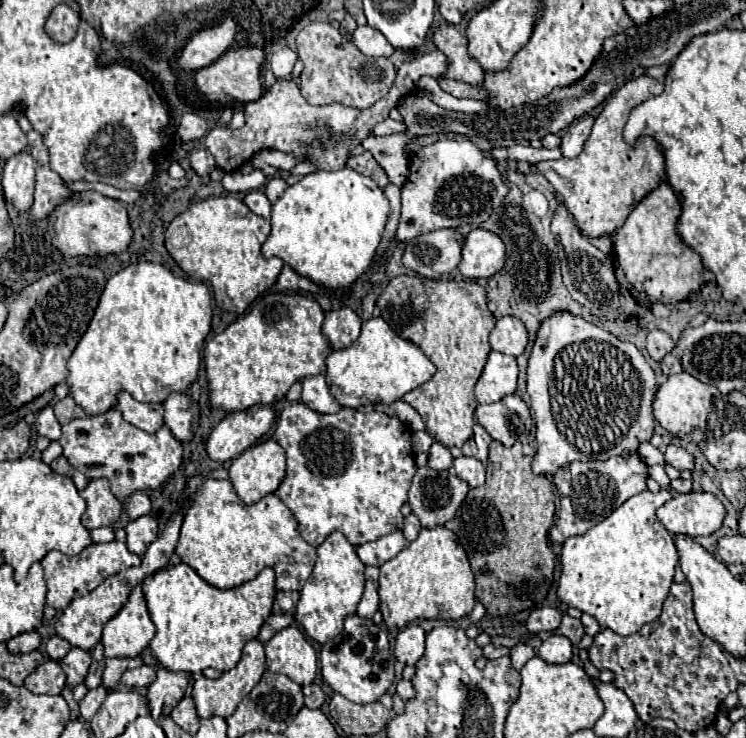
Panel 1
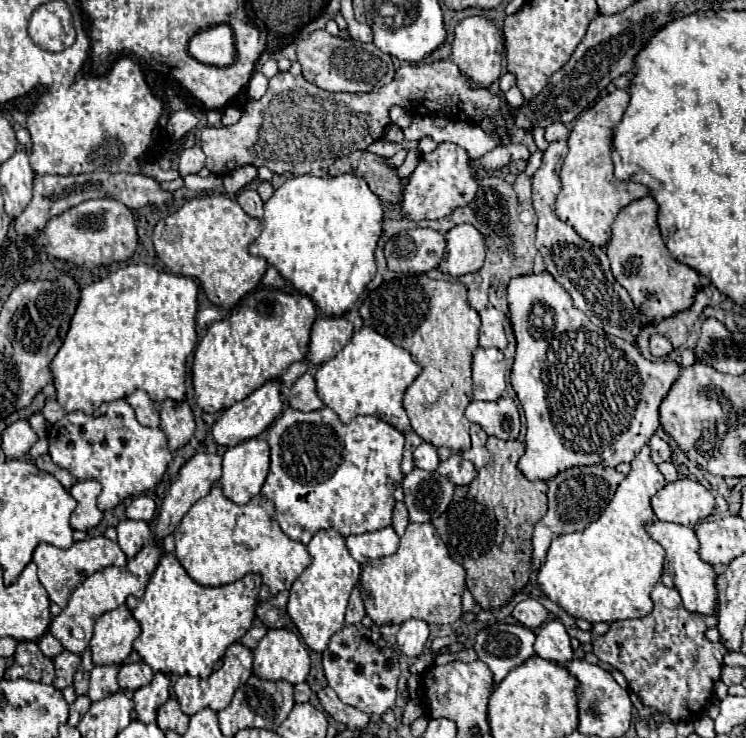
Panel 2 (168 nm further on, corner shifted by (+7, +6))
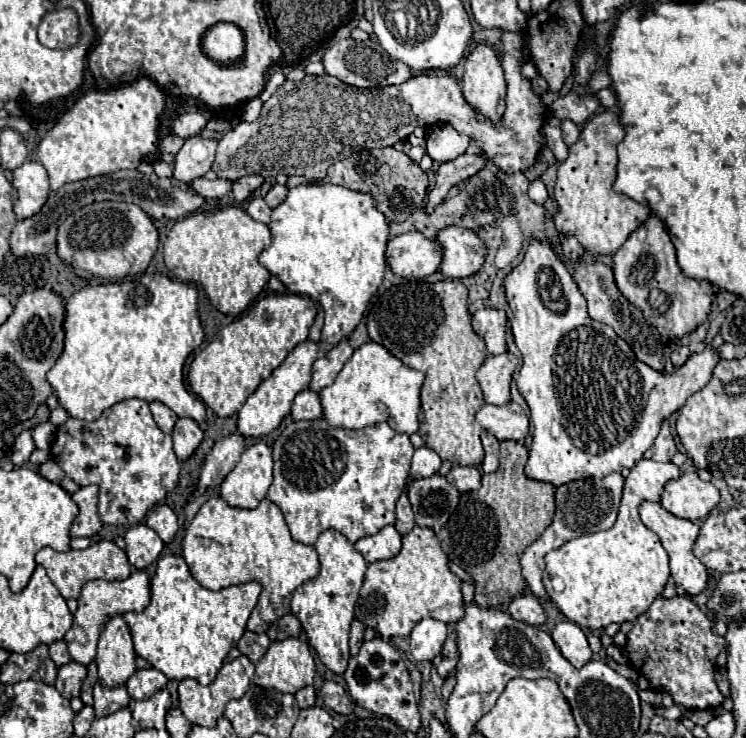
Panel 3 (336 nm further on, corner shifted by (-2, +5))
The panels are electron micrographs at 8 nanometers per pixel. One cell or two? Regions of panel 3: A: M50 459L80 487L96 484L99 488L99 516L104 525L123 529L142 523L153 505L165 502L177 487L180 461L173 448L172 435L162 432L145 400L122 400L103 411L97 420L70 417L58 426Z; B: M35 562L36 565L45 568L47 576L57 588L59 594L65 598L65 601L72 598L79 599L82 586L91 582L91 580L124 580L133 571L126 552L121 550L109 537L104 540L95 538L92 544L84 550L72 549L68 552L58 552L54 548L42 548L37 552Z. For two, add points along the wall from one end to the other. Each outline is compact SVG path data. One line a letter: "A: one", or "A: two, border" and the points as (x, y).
A: one
B: one

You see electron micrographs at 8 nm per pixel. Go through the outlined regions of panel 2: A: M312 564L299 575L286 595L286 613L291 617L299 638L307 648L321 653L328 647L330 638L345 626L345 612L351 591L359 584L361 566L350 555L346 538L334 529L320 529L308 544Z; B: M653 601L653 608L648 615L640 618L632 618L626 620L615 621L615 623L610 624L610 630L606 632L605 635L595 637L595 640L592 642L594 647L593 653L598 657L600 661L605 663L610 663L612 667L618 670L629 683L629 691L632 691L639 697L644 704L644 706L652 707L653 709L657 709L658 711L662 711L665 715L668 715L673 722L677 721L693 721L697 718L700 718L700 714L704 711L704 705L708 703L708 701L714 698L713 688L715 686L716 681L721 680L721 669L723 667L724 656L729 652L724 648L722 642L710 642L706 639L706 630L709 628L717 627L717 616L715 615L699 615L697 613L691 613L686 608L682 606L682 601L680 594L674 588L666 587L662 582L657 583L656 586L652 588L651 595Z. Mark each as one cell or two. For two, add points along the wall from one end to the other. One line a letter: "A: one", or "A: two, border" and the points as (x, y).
A: one
B: one

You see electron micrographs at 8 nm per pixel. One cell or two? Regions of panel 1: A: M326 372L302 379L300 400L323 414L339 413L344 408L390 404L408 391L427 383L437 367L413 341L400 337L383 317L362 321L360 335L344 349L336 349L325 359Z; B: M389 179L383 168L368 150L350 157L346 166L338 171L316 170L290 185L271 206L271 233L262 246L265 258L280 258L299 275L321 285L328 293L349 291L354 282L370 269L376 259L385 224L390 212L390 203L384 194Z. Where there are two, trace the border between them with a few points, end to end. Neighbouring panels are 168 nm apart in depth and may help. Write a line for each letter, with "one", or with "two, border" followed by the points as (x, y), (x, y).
A: two, border (324, 374), (331, 394), (344, 407)
B: two, border (345, 166), (368, 176), (383, 190)

